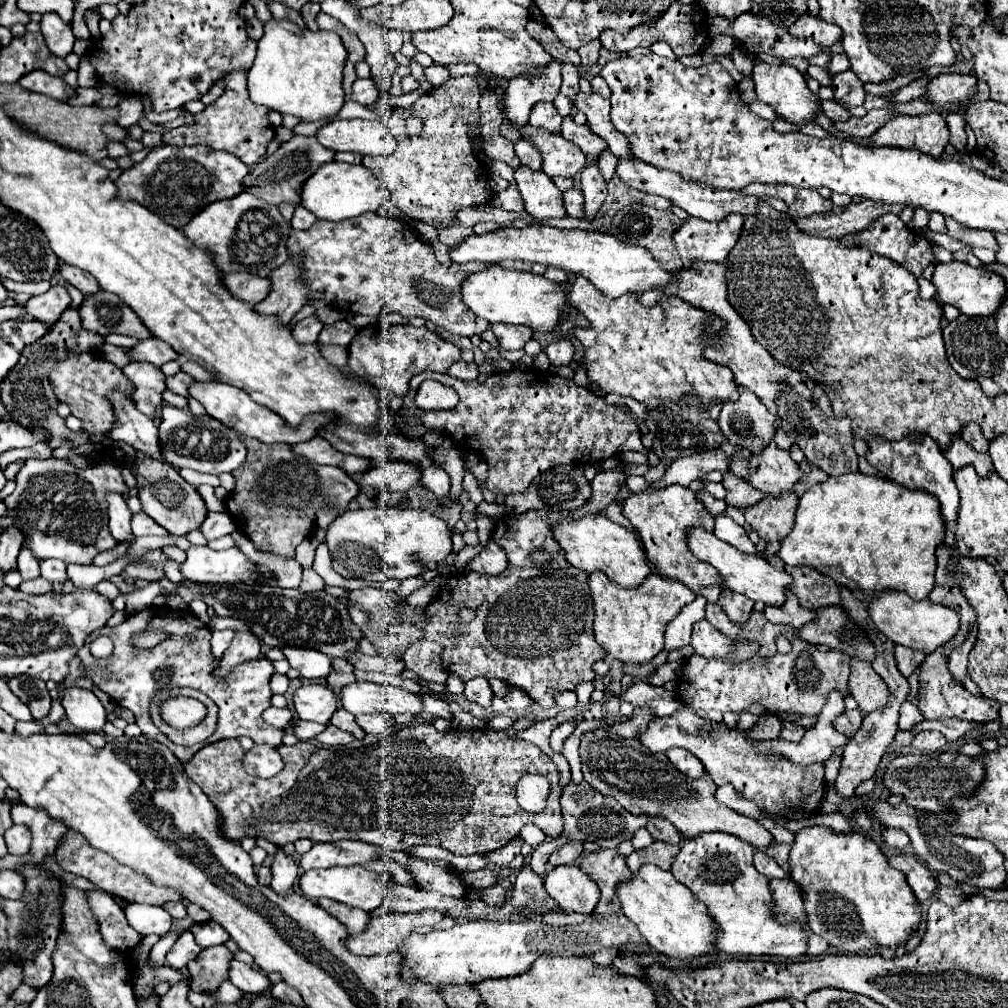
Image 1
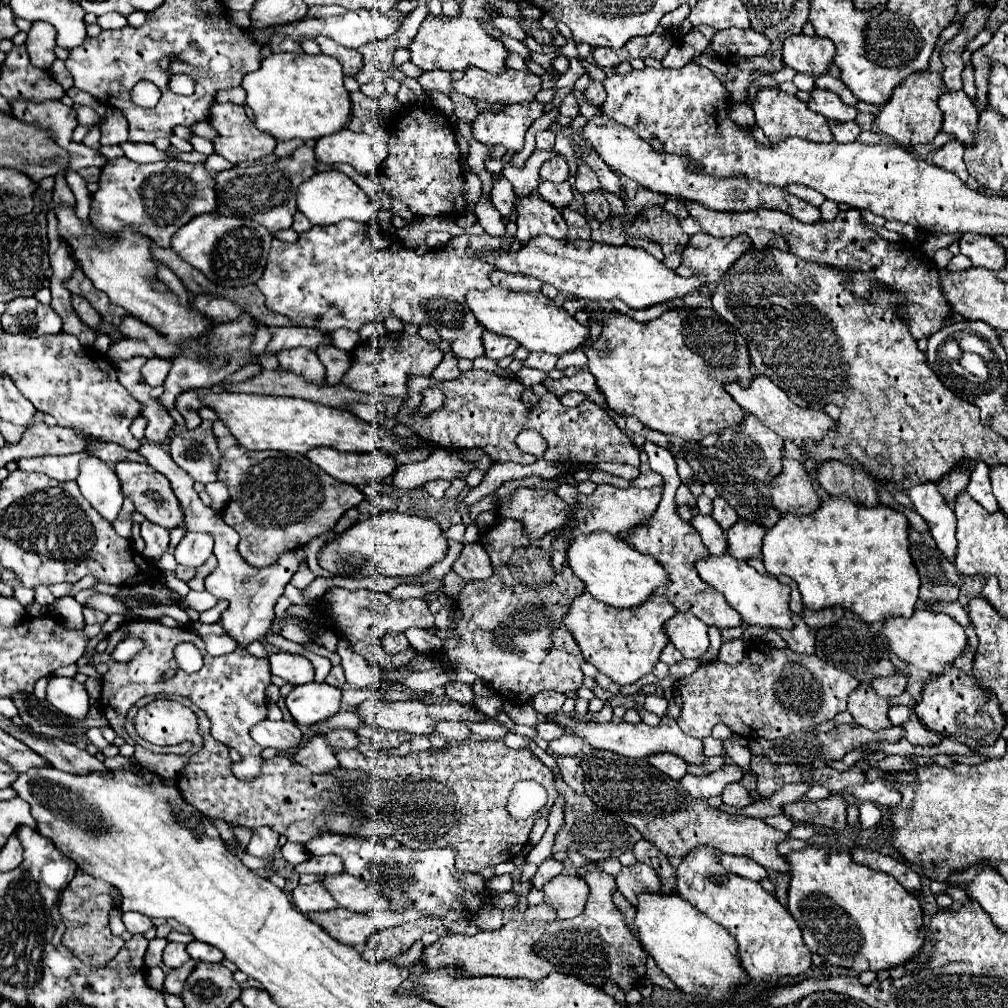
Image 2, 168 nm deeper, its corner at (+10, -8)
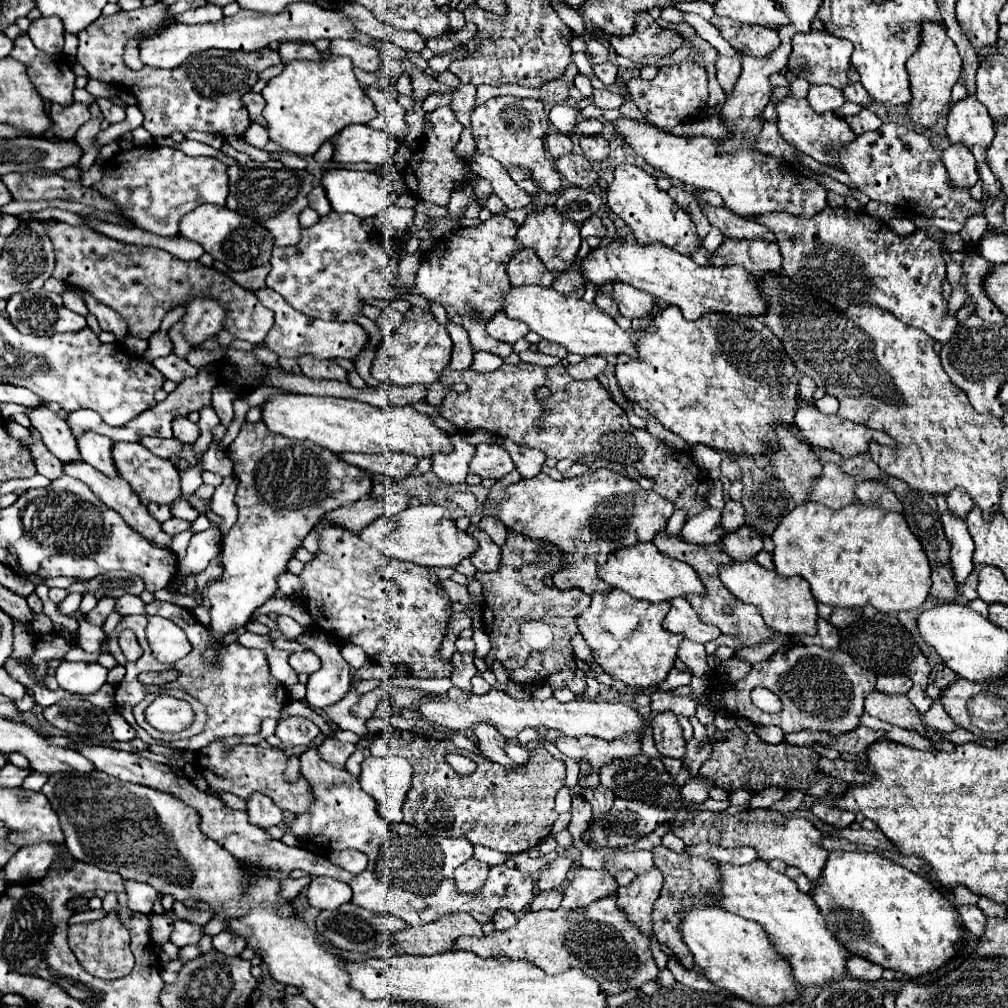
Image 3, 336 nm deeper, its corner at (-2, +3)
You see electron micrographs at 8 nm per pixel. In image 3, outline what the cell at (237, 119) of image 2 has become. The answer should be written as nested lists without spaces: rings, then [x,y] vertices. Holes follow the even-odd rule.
[[[246,92],[246,96],[242,96],[242,104],[248,110],[248,116],[250,116],[252,122],[258,122],[258,124],[266,126],[266,120],[262,120],[262,110],[264,110],[264,98],[262,98],[262,94]]]

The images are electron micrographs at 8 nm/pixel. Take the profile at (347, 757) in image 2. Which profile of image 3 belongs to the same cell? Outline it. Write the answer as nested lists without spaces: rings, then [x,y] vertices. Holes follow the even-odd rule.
[[[366,756],[360,764],[360,786],[378,802],[378,812],[388,824],[402,822],[402,804],[410,790],[412,766],[400,756]]]

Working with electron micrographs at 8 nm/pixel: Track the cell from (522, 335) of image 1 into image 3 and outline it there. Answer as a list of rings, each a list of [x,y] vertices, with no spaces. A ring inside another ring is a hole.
[[[498,312],[490,322],[488,322],[488,332],[500,340],[500,342],[508,342],[514,344],[516,340],[524,338],[528,334],[528,326],[520,320],[512,320],[508,318],[504,312]]]

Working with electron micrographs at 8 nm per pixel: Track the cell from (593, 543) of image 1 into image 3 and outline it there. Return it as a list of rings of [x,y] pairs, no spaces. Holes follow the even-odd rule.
[[[652,542],[634,544],[632,548],[620,548],[620,552],[608,556],[608,562],[600,566],[600,578],[612,588],[618,588],[632,598],[648,602],[664,602],[672,600],[674,596],[686,594],[704,594],[704,586],[696,570],[680,560],[664,556]]]

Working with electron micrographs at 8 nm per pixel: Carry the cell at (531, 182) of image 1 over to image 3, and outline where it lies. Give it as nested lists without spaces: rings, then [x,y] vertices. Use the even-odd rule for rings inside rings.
[[[542,206],[530,212],[526,222],[520,226],[516,238],[522,242],[522,246],[532,248],[540,256],[540,260],[546,264],[546,268],[552,272],[564,272],[572,268],[576,260],[576,252],[582,242],[580,226],[572,224],[570,220],[564,220],[564,216],[560,216],[560,212],[556,212],[554,206]]]

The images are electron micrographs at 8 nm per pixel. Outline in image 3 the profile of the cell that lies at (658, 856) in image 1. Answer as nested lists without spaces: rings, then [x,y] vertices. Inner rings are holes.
[[[652,868],[644,876],[636,876],[626,888],[618,888],[618,908],[644,932],[652,932],[652,904],[660,896],[664,876]]]

